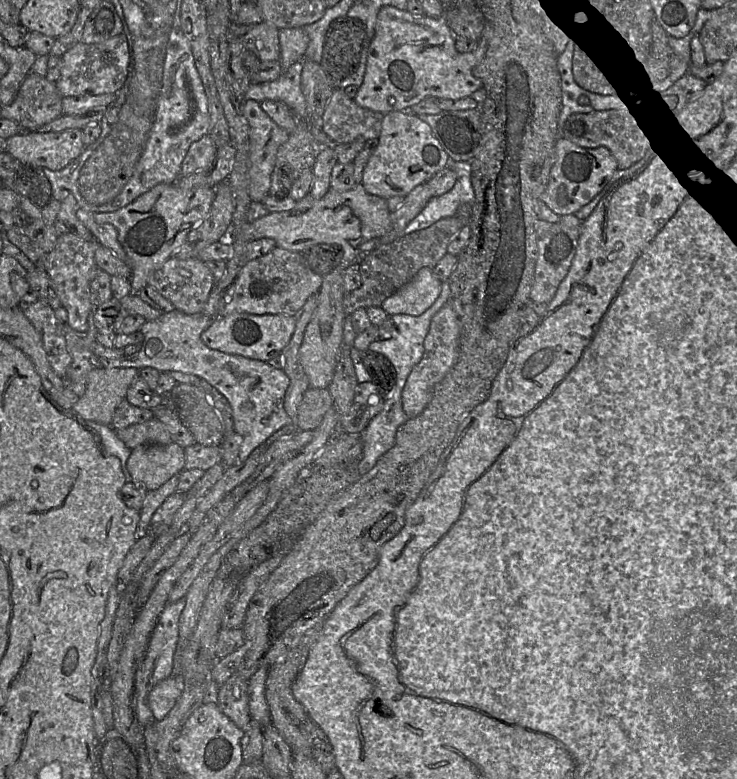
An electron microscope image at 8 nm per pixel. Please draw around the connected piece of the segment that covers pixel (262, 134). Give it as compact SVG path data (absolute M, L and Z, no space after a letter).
M244 101L242 112L249 125L249 196L252 201L262 202L269 195L278 151L290 134L280 128L256 101Z

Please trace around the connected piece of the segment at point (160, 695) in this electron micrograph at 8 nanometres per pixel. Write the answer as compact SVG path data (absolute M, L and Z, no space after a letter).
M171 675L152 688L148 695L148 703L156 722L167 716L183 688L184 679L181 675Z

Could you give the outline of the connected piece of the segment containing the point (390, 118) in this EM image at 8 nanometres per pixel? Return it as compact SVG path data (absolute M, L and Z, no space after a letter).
M393 111L384 115L378 145L364 169L361 184L367 193L387 200L395 196L405 197L416 186L428 182L435 174L448 167L450 162L449 155L426 122L409 111Z

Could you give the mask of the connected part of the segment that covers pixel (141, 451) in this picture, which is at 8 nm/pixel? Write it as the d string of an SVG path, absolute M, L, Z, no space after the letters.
M170 443L168 445L140 445L131 450L126 468L131 483L146 492L160 488L174 475L184 469L184 448Z

